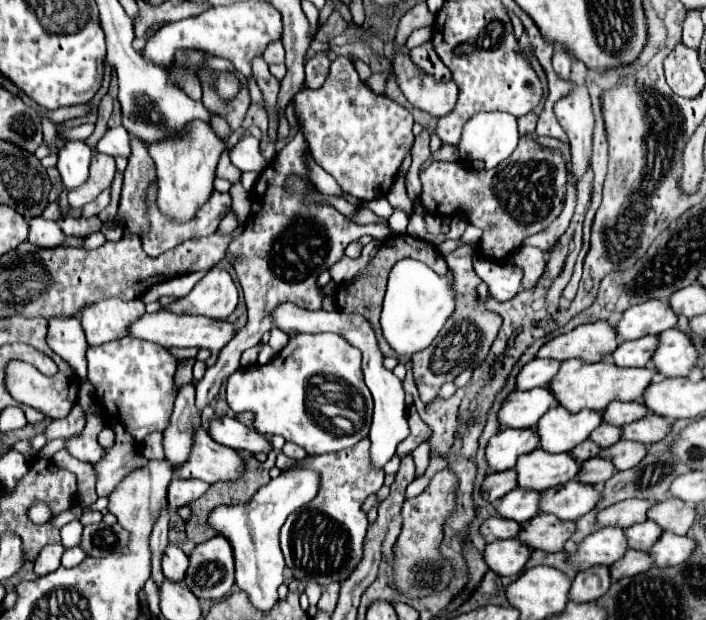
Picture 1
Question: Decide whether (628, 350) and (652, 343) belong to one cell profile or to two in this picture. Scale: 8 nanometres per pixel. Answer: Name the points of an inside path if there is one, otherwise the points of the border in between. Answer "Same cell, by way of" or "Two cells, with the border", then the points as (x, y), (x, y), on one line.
Same cell, by way of (639, 345)

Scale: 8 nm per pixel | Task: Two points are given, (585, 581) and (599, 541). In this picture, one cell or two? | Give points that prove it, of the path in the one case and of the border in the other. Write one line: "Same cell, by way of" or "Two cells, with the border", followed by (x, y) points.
Two cells, with the border (578, 571), (584, 571), (585, 569), (593, 568), (595, 565), (607, 565), (607, 567), (610, 567)

